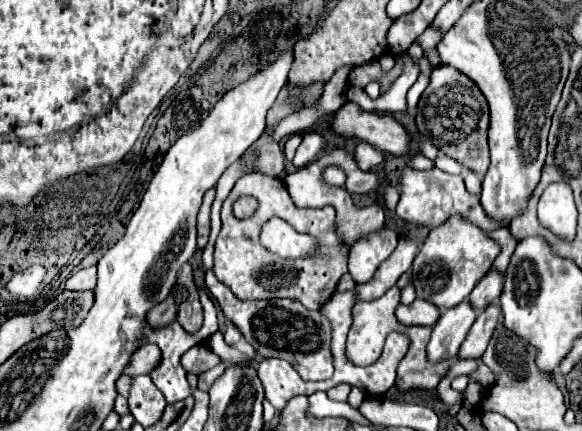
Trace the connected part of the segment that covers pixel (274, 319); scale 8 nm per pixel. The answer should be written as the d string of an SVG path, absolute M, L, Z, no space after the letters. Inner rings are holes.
M212 268L206 274L206 286L218 300L224 316L240 328L260 356L292 362L304 380L326 380L332 376L332 322L320 310L308 310L298 300L240 300L216 278Z

